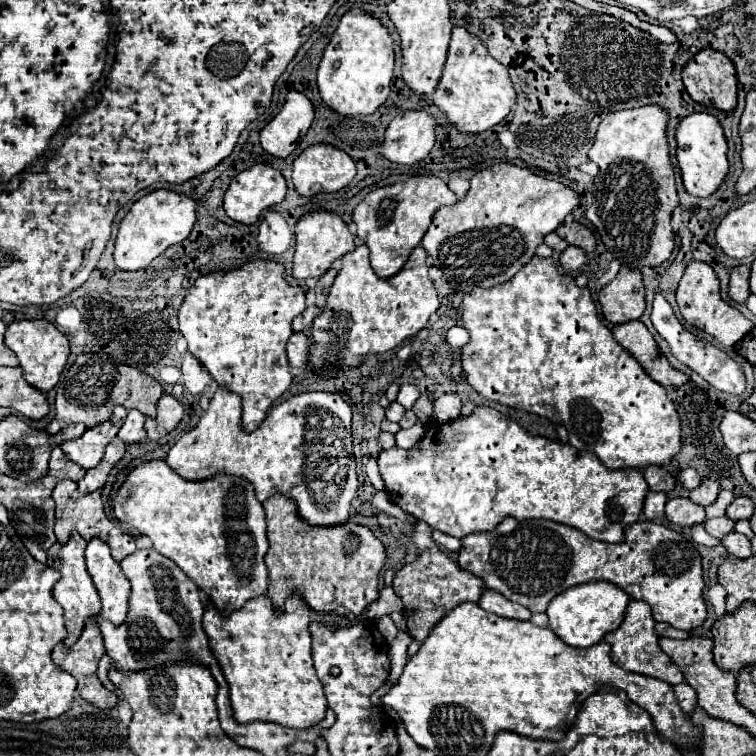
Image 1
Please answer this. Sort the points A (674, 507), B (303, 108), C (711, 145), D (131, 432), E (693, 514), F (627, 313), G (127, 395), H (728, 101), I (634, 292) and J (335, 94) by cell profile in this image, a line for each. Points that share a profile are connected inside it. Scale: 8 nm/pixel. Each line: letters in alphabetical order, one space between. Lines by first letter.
A E
B
C
D
F I
G
H
J

